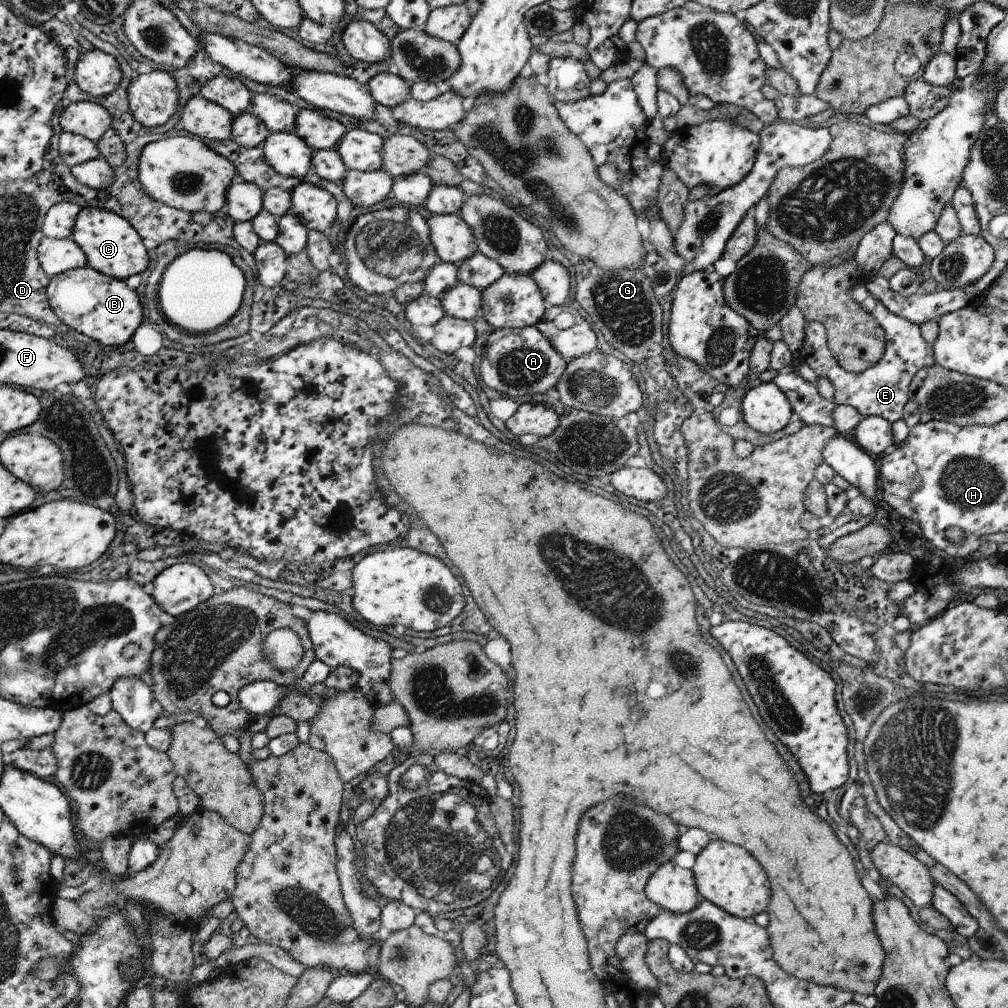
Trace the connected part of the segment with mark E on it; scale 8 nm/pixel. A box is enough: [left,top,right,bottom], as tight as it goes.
[799,283,936,424]

